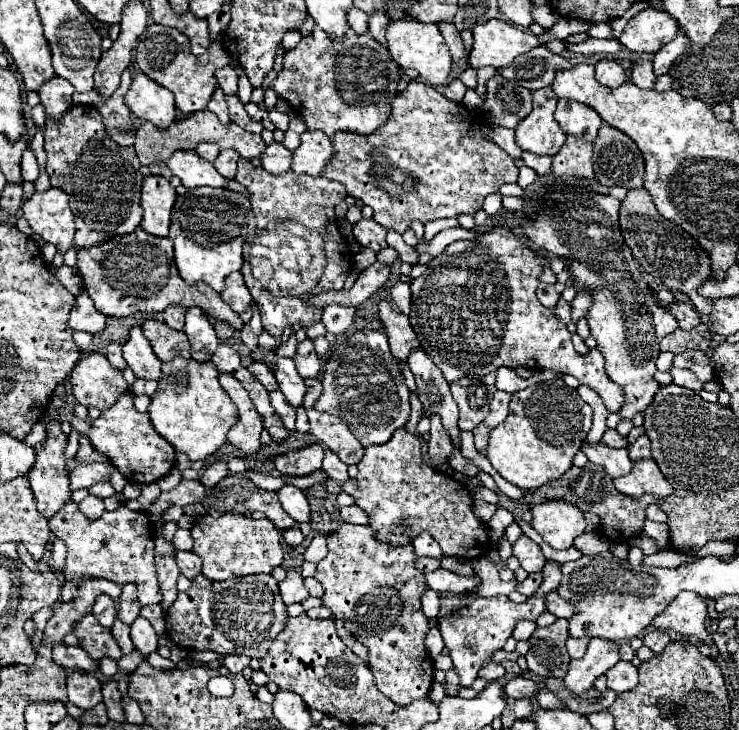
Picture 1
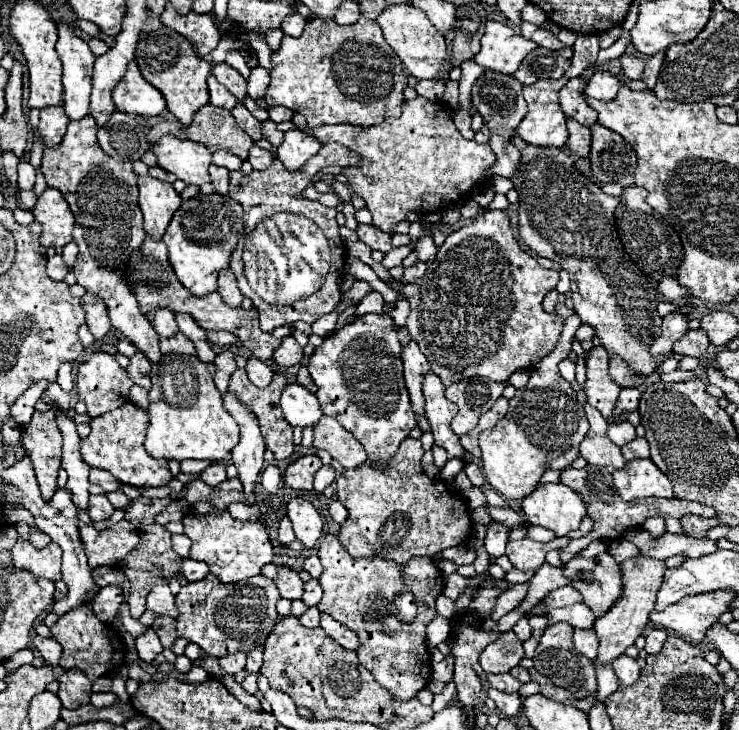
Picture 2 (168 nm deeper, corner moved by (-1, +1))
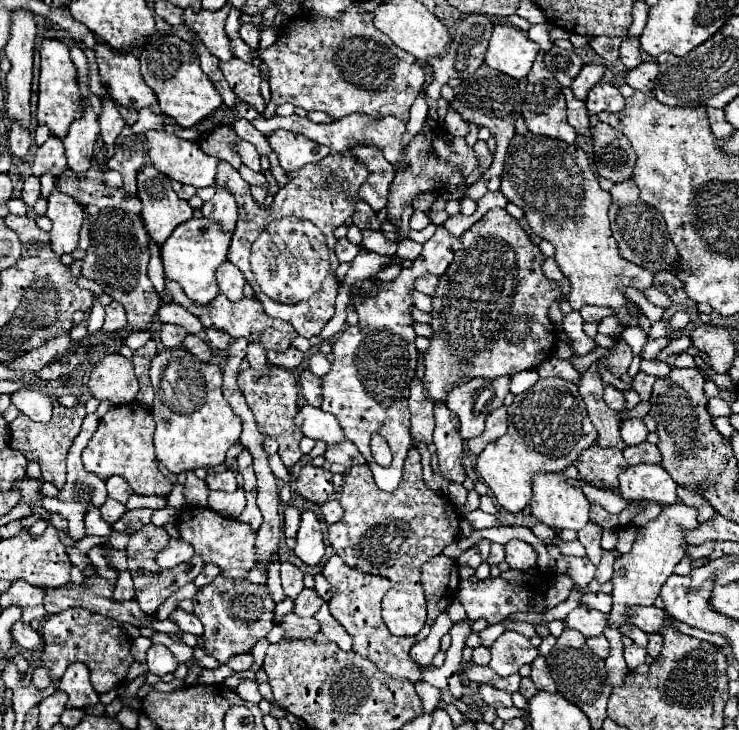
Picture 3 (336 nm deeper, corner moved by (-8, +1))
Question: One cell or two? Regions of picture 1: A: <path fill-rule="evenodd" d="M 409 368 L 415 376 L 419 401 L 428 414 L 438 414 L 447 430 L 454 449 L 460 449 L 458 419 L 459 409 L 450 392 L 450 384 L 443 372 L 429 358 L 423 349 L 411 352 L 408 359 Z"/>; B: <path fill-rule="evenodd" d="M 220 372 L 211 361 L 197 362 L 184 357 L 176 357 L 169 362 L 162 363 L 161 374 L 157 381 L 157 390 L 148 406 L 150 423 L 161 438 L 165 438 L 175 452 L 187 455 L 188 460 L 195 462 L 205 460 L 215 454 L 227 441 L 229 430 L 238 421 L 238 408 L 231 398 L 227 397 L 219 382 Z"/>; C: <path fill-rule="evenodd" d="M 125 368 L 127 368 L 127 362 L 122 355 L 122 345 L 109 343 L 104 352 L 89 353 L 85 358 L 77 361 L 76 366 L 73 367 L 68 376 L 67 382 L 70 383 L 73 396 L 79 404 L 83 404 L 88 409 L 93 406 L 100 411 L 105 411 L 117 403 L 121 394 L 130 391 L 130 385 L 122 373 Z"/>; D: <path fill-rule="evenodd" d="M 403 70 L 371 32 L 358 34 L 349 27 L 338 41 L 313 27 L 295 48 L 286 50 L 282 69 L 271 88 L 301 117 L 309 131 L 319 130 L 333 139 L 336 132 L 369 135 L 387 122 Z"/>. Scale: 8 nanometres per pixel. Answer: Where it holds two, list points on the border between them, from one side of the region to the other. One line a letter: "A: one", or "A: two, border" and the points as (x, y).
A: one
B: one
C: two, border (104, 352), (103, 355), (108, 361), (121, 371)
D: one

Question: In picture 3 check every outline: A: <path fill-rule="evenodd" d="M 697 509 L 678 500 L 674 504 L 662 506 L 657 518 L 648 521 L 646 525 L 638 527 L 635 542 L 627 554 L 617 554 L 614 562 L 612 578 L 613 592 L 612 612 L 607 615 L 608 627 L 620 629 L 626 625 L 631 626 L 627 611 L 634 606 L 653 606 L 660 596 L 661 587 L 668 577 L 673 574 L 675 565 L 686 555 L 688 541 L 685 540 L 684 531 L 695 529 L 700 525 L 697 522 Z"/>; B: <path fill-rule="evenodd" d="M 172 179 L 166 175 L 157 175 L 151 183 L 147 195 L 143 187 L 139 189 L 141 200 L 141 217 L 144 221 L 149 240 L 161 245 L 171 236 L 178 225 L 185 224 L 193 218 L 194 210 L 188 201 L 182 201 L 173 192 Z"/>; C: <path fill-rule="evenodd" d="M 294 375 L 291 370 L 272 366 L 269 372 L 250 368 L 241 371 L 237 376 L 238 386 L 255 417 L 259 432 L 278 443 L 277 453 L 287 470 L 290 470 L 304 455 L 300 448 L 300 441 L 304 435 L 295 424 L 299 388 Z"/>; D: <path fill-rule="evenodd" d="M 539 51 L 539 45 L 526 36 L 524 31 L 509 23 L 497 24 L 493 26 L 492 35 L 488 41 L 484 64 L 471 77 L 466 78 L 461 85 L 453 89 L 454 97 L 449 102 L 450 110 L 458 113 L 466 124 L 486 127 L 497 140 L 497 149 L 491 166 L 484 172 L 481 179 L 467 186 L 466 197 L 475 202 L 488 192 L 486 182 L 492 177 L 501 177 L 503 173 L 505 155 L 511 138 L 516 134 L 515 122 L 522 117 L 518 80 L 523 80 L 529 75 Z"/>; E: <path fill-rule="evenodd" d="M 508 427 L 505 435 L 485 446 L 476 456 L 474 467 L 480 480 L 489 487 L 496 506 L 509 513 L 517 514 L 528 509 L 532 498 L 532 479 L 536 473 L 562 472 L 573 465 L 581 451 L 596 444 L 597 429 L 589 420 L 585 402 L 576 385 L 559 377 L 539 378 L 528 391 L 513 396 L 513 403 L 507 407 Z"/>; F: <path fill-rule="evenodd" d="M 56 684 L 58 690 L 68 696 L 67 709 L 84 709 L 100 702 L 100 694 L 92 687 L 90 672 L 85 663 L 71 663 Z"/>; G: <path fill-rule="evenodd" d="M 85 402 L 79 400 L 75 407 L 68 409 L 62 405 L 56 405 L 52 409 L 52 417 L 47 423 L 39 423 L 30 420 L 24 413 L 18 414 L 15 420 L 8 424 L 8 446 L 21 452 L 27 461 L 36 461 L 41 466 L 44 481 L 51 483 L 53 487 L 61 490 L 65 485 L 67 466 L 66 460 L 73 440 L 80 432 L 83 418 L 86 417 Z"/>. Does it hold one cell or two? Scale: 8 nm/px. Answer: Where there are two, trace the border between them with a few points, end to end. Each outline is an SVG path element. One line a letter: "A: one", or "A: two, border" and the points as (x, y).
A: one
B: one
C: one
D: two, border (484, 64), (501, 72), (517, 80)
E: one
F: one
G: one

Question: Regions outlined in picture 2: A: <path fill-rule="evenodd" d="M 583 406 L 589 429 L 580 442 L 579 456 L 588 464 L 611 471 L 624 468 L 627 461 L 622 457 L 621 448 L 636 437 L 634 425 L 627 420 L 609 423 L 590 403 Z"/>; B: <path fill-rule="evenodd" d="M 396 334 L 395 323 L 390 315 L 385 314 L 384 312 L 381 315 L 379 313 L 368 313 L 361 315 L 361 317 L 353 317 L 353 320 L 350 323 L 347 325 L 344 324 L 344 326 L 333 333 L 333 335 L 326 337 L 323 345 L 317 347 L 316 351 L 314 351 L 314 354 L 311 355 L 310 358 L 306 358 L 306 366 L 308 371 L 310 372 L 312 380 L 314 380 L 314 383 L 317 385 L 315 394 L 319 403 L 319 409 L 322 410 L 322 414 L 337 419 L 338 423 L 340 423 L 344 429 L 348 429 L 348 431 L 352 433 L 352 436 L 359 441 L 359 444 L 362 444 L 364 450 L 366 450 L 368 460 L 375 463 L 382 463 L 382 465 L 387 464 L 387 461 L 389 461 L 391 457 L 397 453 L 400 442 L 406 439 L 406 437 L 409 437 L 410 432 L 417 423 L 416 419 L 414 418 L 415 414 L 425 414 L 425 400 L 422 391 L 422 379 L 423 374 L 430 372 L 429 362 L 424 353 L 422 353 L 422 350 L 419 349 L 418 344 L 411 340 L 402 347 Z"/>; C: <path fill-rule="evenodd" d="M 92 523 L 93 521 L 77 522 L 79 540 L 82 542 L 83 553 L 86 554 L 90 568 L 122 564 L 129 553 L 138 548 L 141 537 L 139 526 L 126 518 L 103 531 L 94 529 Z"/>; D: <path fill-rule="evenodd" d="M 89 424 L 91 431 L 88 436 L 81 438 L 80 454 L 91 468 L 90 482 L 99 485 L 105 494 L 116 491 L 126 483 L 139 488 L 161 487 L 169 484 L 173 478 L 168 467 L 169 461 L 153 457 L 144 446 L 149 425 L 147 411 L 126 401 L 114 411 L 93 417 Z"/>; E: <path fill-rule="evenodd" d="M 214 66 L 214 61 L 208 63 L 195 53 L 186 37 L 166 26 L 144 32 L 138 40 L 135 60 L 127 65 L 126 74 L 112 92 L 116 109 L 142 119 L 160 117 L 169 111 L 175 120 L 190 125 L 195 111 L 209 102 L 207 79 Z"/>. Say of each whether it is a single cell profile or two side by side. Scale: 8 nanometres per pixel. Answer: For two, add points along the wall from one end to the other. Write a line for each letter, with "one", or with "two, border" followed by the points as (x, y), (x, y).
A: two, border (611, 423), (606, 434), (615, 444), (621, 447)
B: two, border (402, 347), (400, 349), (402, 376), (414, 414)
C: one
D: two, border (91, 468), (93, 466), (105, 468), (121, 484)
E: two, border (135, 60), (141, 74), (161, 94), (166, 103), (167, 110)

